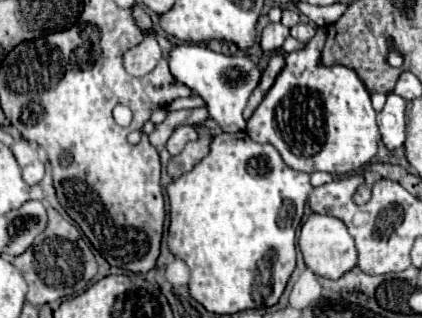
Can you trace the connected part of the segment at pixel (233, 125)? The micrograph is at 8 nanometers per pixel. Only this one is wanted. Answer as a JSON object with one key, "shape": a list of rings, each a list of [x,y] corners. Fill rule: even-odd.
{"shape":[[[178,43],[168,53],[168,65],[174,79],[192,89],[192,93],[200,95],[206,101],[208,113],[212,119],[220,123],[220,127],[228,133],[238,133],[246,129],[246,121],[242,119],[242,111],[254,87],[260,81],[260,67],[250,61],[246,55],[222,55],[214,53],[202,45]]]}

